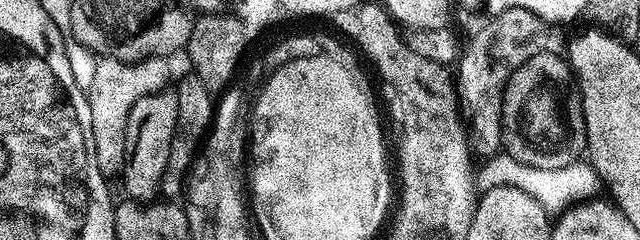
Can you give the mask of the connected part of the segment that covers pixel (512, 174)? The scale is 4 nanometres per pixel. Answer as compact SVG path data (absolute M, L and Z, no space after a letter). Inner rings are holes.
M500 154L483 165L478 165L475 173L475 187L479 190L496 188L497 186L517 186L517 190L525 190L525 194L533 194L537 202L548 214L559 214L576 204L582 204L598 197L601 192L601 181L590 162L570 164L557 170L541 170L533 166L525 166L525 162L517 162L517 158Z

